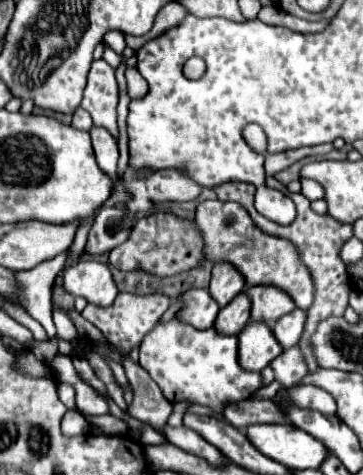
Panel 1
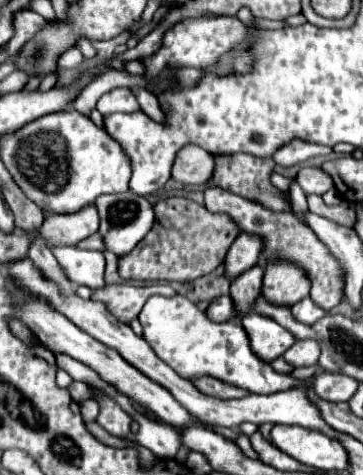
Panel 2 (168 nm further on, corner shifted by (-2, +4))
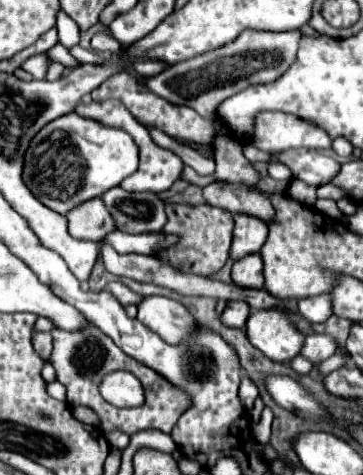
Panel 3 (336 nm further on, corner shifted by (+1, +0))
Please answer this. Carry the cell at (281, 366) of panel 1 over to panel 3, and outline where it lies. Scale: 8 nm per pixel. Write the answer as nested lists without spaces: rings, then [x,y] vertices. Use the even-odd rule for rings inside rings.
[[[314,333],[314,335],[306,337],[304,347],[302,347],[302,355],[308,357],[312,363],[318,363],[318,361],[332,357],[336,353],[336,349],[338,349],[338,341],[332,335]]]

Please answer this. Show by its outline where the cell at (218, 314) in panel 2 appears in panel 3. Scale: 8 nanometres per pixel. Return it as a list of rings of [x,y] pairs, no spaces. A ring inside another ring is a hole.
[[[228,301],[224,313],[222,313],[222,321],[228,327],[244,327],[246,319],[250,317],[250,305],[242,303],[242,301]]]

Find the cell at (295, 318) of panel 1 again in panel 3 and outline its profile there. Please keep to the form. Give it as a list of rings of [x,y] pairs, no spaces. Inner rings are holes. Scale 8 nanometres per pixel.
[[[328,293],[298,301],[298,313],[308,323],[324,323],[332,315],[332,297]]]

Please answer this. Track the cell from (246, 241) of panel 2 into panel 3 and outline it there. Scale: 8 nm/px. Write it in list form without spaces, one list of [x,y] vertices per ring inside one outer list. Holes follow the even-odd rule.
[[[244,213],[234,215],[234,239],[230,247],[230,257],[242,259],[250,253],[258,253],[268,237],[268,227],[258,217],[246,217]]]

